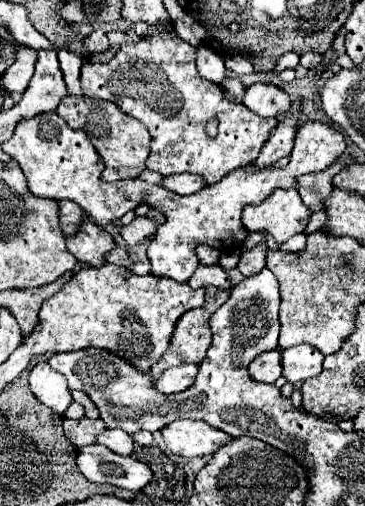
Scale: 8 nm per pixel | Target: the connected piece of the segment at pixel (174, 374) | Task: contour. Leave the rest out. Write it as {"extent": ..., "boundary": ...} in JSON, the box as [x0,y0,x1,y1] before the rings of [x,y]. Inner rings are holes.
{"extent":[152,364,198,394],"boundary":[[[182,364],[182,366],[176,366],[176,368],[164,370],[160,374],[160,378],[156,378],[152,384],[162,394],[176,394],[176,392],[182,392],[182,390],[192,386],[196,372],[198,372],[198,366]]]}

